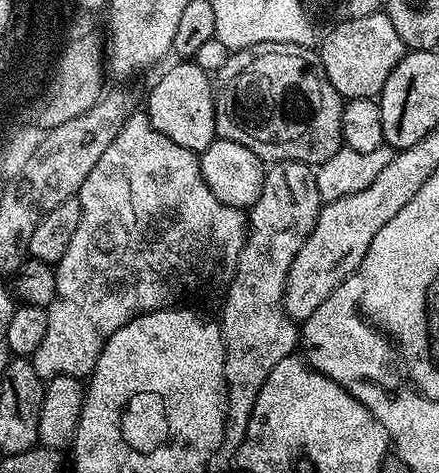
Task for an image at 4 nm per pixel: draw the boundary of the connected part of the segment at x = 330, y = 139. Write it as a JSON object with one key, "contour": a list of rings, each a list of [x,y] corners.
{"contour":[[[264,42],[230,53],[227,64],[215,71],[213,82],[217,138],[251,148],[262,163],[307,162],[316,168],[343,149],[341,129],[346,99],[327,80],[321,55],[314,47]]]}

